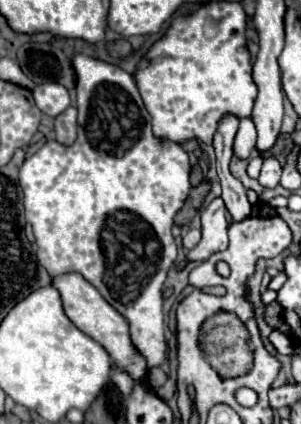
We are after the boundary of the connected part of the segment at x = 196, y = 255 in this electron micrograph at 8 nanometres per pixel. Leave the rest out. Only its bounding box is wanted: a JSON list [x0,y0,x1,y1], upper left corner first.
[176,199,228,271]

